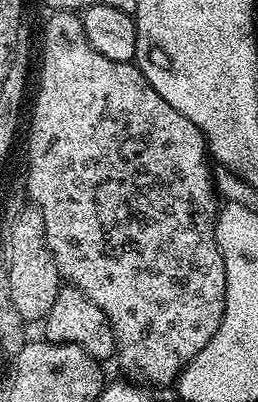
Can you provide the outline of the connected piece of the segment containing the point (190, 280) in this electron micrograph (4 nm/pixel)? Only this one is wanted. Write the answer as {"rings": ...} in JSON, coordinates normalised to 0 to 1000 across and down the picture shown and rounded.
{"rings":[[[229,42],[205,52],[190,72],[186,112],[178,112],[174,192],[163,201],[159,251],[143,264],[140,311],[128,318],[124,353],[124,468],[128,488],[143,490],[174,522],[174,547],[194,567],[221,674],[279,716],[322,724],[368,764],[415,784],[453,846],[446,898],[457,898],[500,928],[531,928],[527,945],[578,958],[667,960],[690,933],[717,920],[725,903],[818,853],[818,833],[849,823],[849,803],[864,794],[872,761],[872,716],[880,684],[864,664],[857,627],[841,612],[833,532],[849,517],[849,488],[829,470],[829,413],[818,383],[795,356],[795,338],[725,296],[725,286],[694,286],[585,206],[550,187],[516,152],[450,152],[411,147],[337,107],[337,87],[322,77],[314,45]]]}

